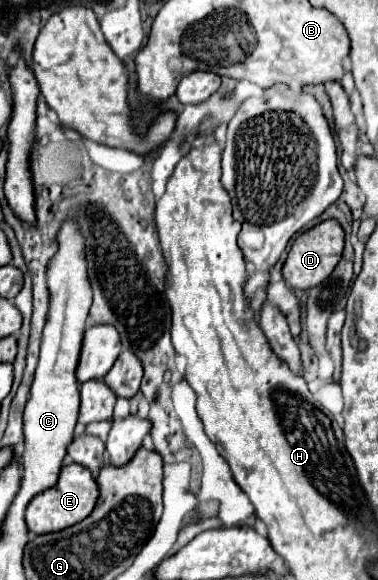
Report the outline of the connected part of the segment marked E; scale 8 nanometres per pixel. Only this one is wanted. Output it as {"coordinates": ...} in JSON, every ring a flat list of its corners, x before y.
{"coordinates":[[71,464,71,466,63,466,59,480,53,488,47,488,45,492,37,494,25,512,25,520,27,520,27,528,35,534,49,534,49,532,59,532,67,526,73,526,77,522,81,522,83,518,87,518,95,506,97,500,97,484,91,476,91,472,85,466,79,464]]}

